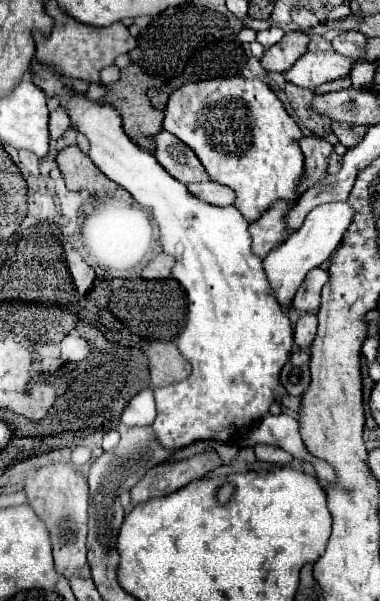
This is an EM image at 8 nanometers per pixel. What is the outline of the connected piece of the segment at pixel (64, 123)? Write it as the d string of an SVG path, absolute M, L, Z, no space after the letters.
M57 109L55 113L51 113L49 125L51 125L51 139L59 139L71 127L71 121L63 109Z

